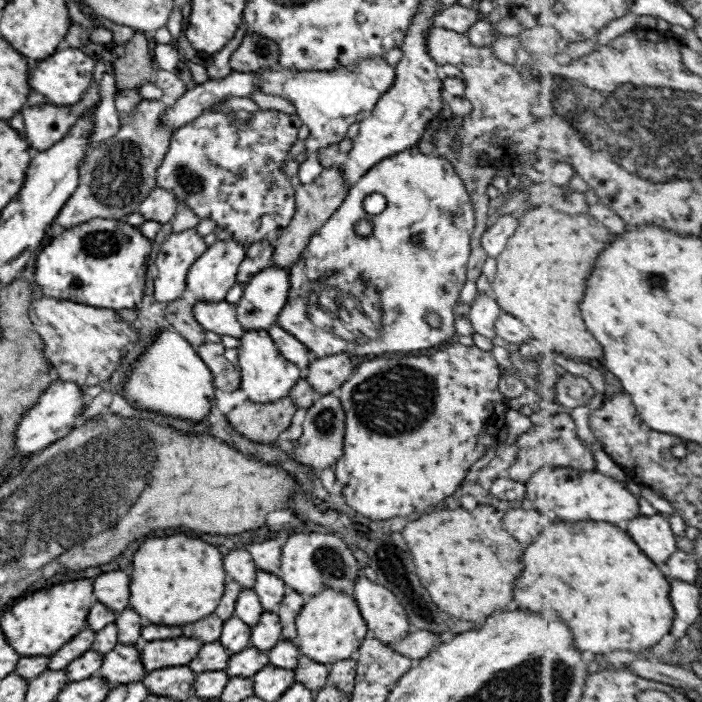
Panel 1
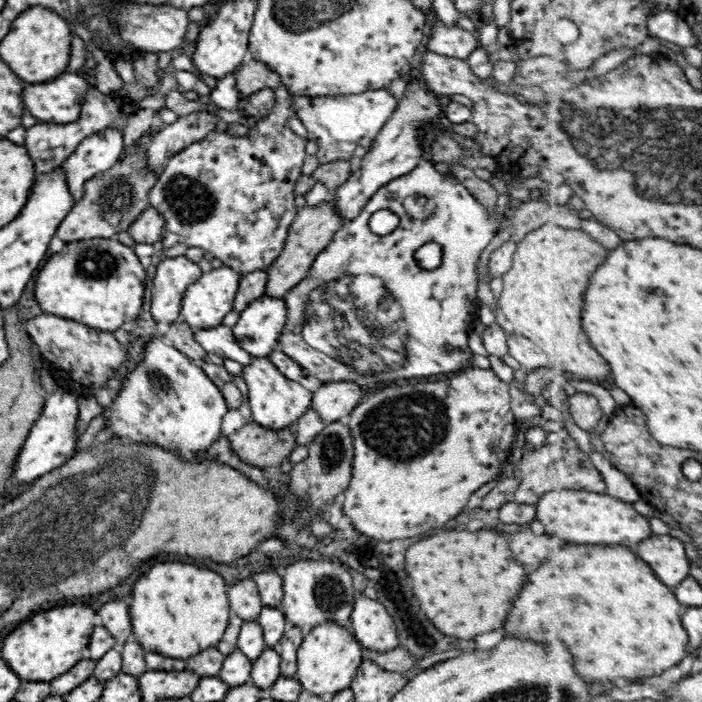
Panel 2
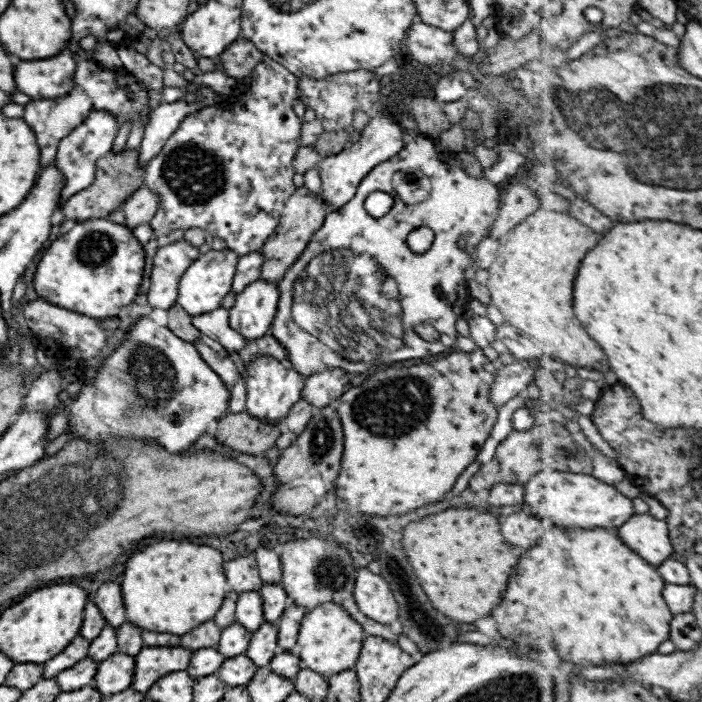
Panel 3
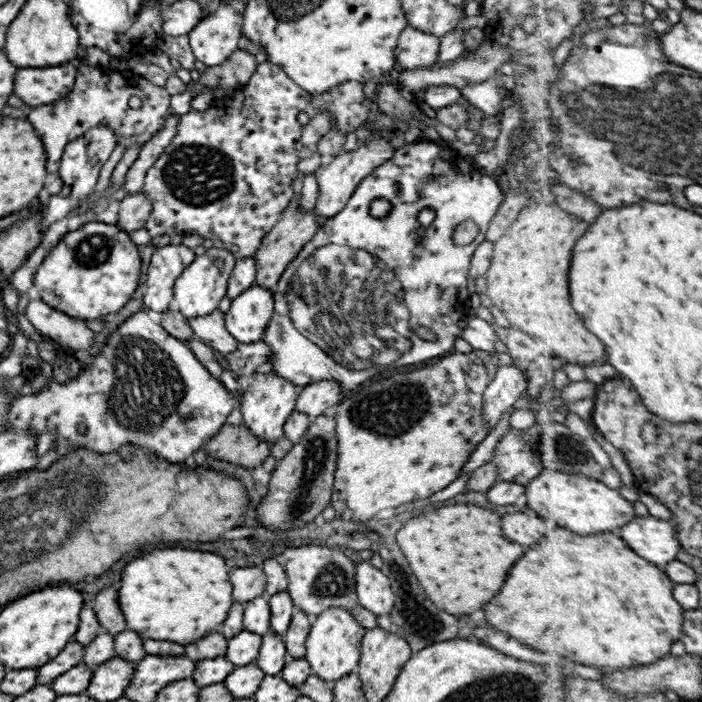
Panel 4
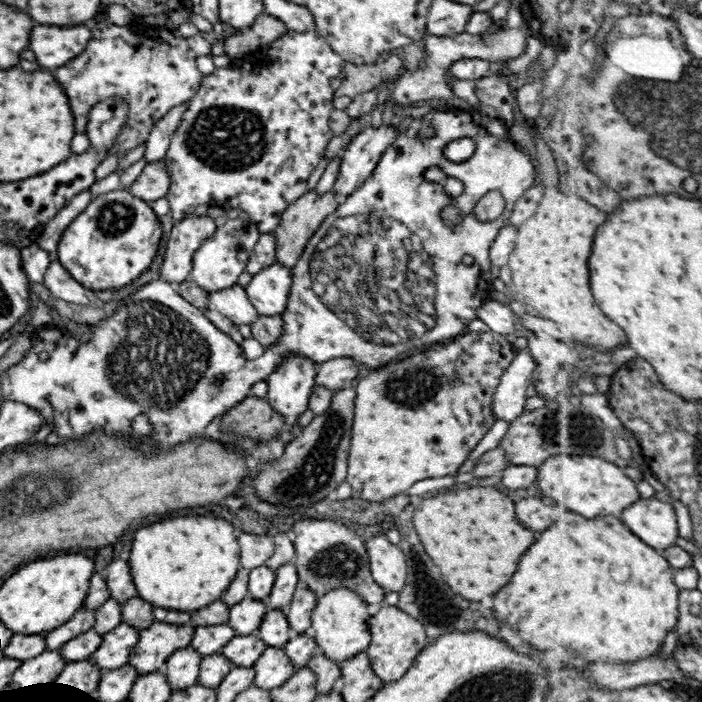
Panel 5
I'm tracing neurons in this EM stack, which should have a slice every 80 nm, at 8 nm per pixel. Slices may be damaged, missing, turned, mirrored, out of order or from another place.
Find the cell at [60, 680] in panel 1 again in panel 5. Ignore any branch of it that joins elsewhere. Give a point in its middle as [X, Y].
[33, 678]

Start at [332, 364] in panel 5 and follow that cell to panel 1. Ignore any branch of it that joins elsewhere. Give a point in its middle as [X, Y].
[324, 375]

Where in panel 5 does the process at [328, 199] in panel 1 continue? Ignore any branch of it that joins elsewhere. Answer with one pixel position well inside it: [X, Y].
[298, 221]

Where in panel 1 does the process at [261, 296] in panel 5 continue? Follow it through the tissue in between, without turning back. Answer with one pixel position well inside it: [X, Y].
[264, 295]

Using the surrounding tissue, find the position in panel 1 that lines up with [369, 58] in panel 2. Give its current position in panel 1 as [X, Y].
[363, 33]

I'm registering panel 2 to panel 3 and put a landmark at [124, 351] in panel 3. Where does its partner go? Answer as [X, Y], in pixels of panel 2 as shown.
[130, 367]

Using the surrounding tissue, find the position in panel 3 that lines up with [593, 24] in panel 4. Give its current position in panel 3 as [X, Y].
[597, 31]

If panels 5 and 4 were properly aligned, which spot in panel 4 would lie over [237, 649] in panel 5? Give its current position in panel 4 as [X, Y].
[236, 684]

